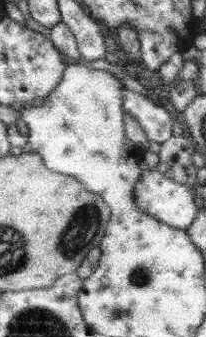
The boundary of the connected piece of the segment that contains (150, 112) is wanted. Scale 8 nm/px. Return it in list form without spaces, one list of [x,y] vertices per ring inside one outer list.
[[[125,87],[122,89],[122,113],[124,112],[134,116],[134,120],[140,124],[140,129],[144,130],[147,140],[157,144],[169,139],[178,129],[164,108]]]

